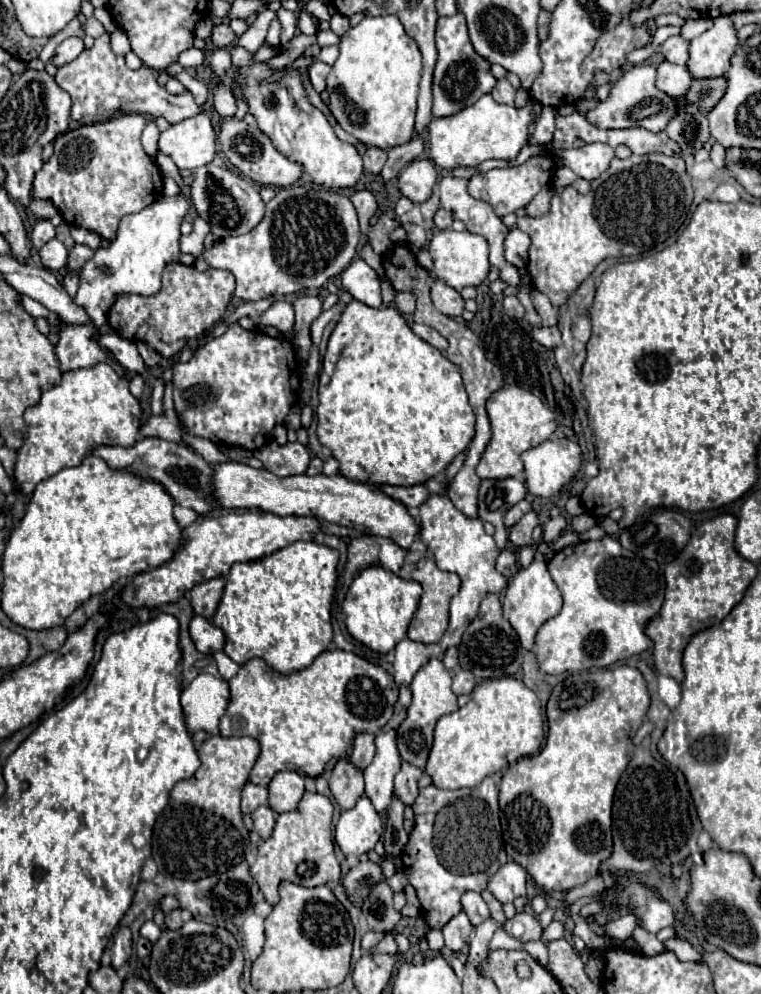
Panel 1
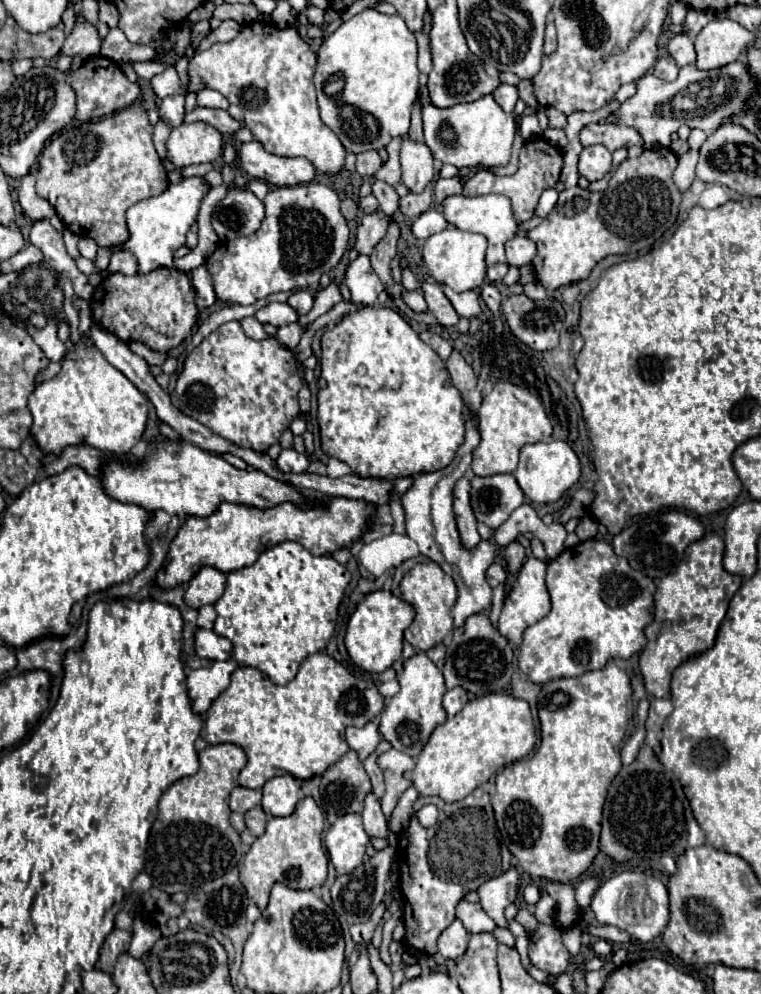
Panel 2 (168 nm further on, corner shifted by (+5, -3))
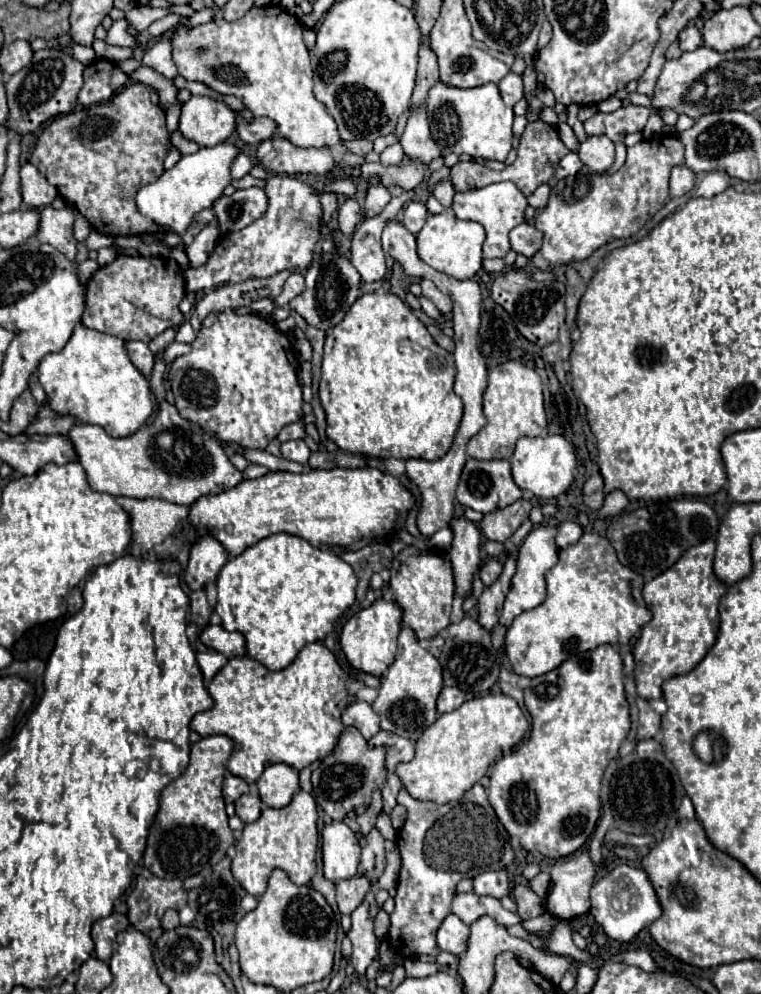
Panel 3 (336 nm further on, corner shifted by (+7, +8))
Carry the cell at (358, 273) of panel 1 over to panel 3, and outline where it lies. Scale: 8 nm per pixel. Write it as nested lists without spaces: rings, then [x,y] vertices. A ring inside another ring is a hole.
[[[403,193],[399,197],[393,197],[389,205],[375,217],[365,219],[361,225],[357,225],[353,233],[353,245],[351,245],[351,263],[361,275],[361,281],[381,281],[387,273],[385,257],[379,245],[379,237],[389,223],[389,219],[395,219],[397,211],[409,201],[409,193]]]

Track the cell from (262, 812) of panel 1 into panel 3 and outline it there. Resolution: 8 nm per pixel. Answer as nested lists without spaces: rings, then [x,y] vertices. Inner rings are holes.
[[[245,793],[239,801],[235,801],[235,811],[245,823],[253,823],[261,815],[261,801],[255,793]]]

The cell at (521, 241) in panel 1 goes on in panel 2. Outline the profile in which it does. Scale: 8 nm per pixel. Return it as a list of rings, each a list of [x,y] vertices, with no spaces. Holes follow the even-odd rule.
[[[517,234],[513,240],[509,240],[509,244],[505,244],[505,250],[507,250],[507,264],[517,268],[531,264],[533,256],[537,254],[533,240],[529,240],[525,234]]]

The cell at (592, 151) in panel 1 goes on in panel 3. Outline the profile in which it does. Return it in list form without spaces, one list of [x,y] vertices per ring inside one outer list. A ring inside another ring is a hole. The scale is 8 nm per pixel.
[[[603,135],[587,137],[587,141],[583,141],[581,147],[579,147],[579,159],[591,171],[603,173],[603,171],[607,171],[613,165],[615,145],[607,137],[603,137]]]

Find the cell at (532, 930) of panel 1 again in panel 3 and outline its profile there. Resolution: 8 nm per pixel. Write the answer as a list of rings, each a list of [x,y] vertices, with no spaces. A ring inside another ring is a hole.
[[[515,887],[513,889],[515,895],[515,903],[517,903],[517,913],[521,919],[531,919],[537,915],[545,913],[545,903],[541,897],[537,897],[529,887]]]

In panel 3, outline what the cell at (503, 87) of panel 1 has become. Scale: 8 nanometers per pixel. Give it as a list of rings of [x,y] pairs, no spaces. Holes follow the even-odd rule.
[[[507,73],[497,85],[499,85],[501,97],[503,97],[507,107],[513,107],[523,97],[523,79],[521,79],[521,75]]]

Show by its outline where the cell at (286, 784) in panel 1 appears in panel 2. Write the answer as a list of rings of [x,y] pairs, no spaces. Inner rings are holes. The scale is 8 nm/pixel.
[[[275,776],[263,786],[263,810],[271,816],[289,816],[301,798],[301,782],[291,776]]]

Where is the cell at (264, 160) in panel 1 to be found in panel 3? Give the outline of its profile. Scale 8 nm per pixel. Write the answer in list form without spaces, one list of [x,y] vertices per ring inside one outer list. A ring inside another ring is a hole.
[[[271,137],[261,141],[255,149],[255,157],[267,171],[273,171],[277,175],[283,173],[325,175],[335,167],[335,161],[327,147],[301,149],[283,137]]]

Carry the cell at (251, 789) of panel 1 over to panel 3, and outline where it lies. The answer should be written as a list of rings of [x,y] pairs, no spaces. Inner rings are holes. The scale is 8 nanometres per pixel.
[[[227,775],[223,781],[223,799],[225,803],[235,803],[241,795],[245,795],[249,791],[249,785],[235,775]]]

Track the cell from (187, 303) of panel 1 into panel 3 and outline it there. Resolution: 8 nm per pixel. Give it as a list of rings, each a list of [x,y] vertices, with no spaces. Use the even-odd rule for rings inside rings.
[[[117,255],[117,259],[105,267],[99,267],[87,283],[85,297],[85,313],[83,325],[97,329],[101,333],[115,335],[119,339],[139,339],[149,343],[165,329],[177,329],[183,323],[183,313],[179,311],[179,303],[185,297],[185,277],[179,275],[179,267],[173,259],[167,257],[141,257],[141,255]]]

